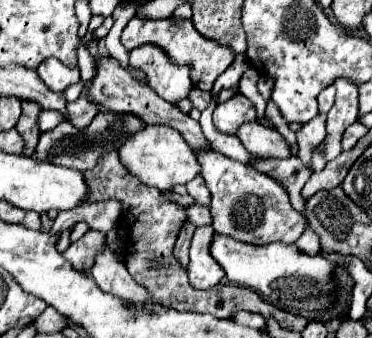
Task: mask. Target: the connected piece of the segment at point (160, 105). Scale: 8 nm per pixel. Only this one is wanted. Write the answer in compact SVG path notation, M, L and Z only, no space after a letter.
M91 39L91 41L87 43L87 51L93 55L95 65L97 65L95 77L93 77L93 79L89 81L89 85L87 85L89 99L91 99L95 105L99 105L99 107L103 107L103 109L107 109L107 111L113 111L113 113L125 113L125 111L127 111L127 113L137 113L137 117L141 117L147 125L167 125L167 127L173 127L173 129L177 129L177 131L185 137L185 141L187 141L195 151L211 151L211 143L205 139L205 135L203 135L203 131L201 131L201 127L199 127L197 121L193 121L187 113L179 111L173 103L161 99L151 87L137 83L137 81L117 63L117 59L99 55L97 43L99 43L97 39Z

